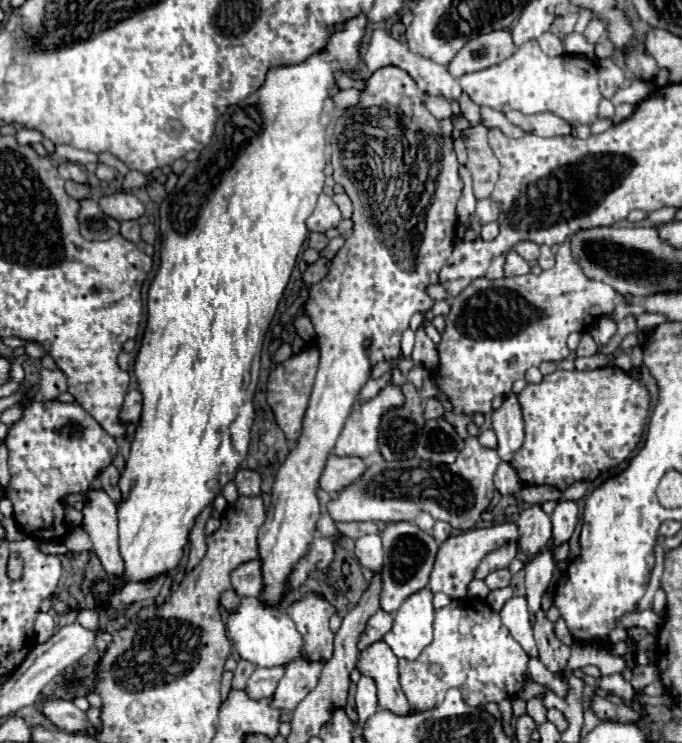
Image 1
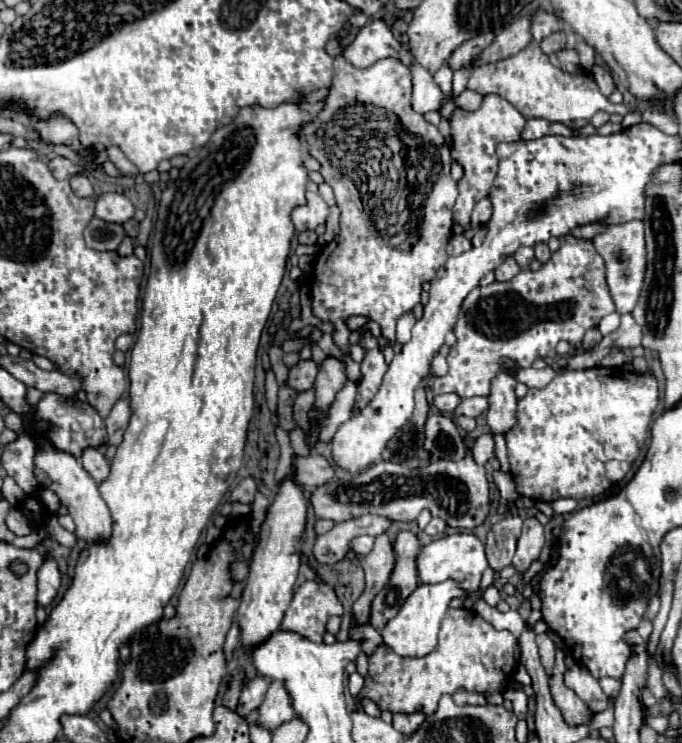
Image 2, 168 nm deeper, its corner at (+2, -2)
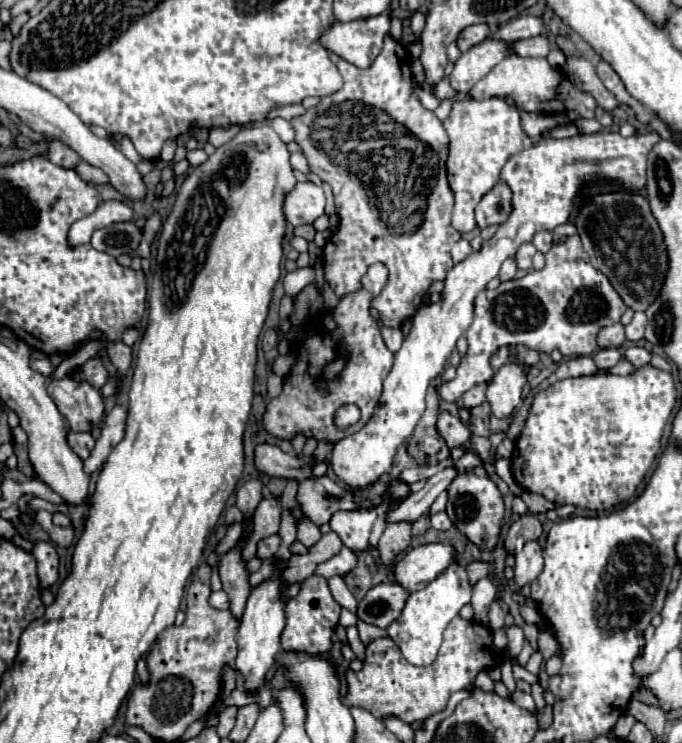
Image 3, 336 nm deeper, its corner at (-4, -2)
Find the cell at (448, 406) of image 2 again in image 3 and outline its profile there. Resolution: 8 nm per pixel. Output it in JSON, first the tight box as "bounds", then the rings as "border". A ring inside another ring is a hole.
{"bounds":[456,382,490,408],"border":[[[484,382],[484,384],[476,384],[476,388],[468,390],[456,404],[458,408],[474,408],[474,406],[480,406],[484,400],[486,400],[486,388],[488,388],[490,382]]]}

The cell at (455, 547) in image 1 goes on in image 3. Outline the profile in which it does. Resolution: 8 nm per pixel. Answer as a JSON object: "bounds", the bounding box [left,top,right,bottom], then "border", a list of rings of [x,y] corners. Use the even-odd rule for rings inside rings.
{"bounds":[392,544,454,592],"border":[[[424,544],[418,548],[412,548],[400,562],[394,564],[392,570],[392,582],[400,584],[406,592],[416,592],[420,588],[424,588],[426,584],[430,584],[442,570],[446,570],[450,564],[454,564],[454,548],[446,546],[446,544]]]}

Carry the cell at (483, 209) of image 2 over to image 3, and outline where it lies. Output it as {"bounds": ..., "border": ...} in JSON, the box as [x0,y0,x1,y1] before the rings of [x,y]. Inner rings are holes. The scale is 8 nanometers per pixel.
{"bounds":[476,180,512,228],"border":[[[502,180],[496,182],[492,190],[488,190],[476,206],[476,222],[480,228],[492,224],[504,224],[512,212],[512,190]]]}

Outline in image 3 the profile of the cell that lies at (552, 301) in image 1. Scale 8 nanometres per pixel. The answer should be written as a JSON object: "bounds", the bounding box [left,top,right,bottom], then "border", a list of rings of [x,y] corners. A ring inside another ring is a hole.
{"bounds":[438,236,626,402],"border":[[[568,236],[546,252],[546,266],[542,270],[532,270],[524,278],[502,282],[496,290],[478,294],[474,322],[466,332],[468,354],[458,366],[456,378],[442,384],[438,394],[446,402],[456,402],[474,384],[488,382],[492,378],[490,356],[500,346],[524,344],[546,354],[558,348],[566,358],[590,356],[596,348],[598,330],[620,322],[624,312],[626,306],[618,292],[608,278],[590,264],[580,236]]]}

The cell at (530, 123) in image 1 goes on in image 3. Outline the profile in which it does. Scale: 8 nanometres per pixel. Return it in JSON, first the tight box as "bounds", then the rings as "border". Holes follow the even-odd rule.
{"bounds":[444,98,532,234],"border":[[[464,98],[456,102],[450,116],[444,120],[444,128],[450,138],[446,176],[456,200],[452,210],[452,226],[458,232],[468,234],[476,228],[474,208],[480,198],[498,182],[500,168],[504,168],[510,156],[524,148],[530,148],[532,140],[522,132],[518,110],[510,108],[502,98]]]}

